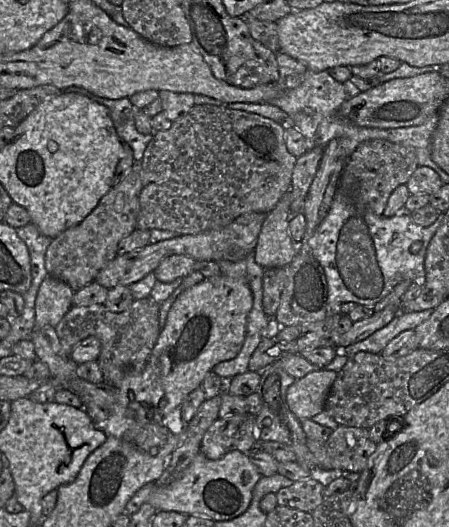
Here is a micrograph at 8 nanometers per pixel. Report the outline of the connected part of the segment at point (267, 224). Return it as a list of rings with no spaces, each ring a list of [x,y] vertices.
[[[291,190],[267,214],[253,251],[256,263],[264,269],[287,267],[299,251],[289,234]]]

